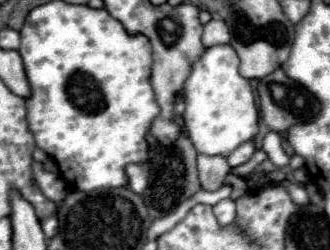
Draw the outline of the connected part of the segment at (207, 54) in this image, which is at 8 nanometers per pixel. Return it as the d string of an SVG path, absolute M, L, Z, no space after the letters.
M225 46L207 48L193 64L185 80L185 112L183 120L189 130L189 138L199 154L229 156L237 146L251 140L259 126L259 114L249 80L239 74L237 52Z

